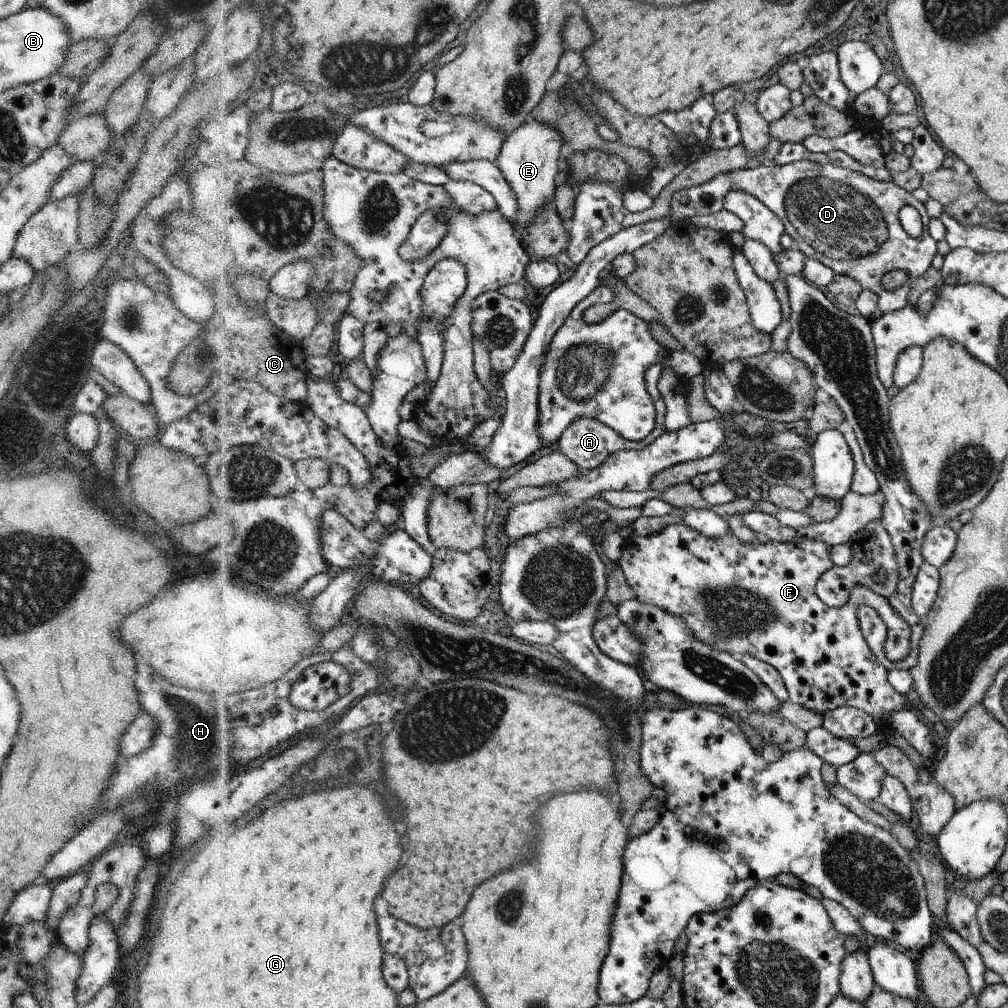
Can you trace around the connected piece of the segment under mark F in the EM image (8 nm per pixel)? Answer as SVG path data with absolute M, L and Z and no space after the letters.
M670 524L670 526L666 526L666 528L663 528L660 532L655 532L650 536L631 535L625 540L625 550L622 551L622 556L617 563L628 579L629 585L633 587L636 599L644 602L644 604L650 604L650 606L658 606L658 608L669 611L669 613L674 614L674 616L680 616L680 618L688 624L690 630L694 631L694 636L696 636L700 642L710 644L710 646L713 646L714 650L718 652L726 652L726 654L731 654L734 657L749 654L752 658L761 659L762 662L767 662L777 667L777 670L781 672L781 676L785 681L786 690L789 690L790 702L800 704L800 706L804 706L806 710L814 710L814 712L818 712L818 714L823 717L824 714L832 713L833 710L841 706L859 708L862 712L866 712L870 718L874 718L874 722L876 722L875 734L881 734L886 732L888 728L884 723L884 718L890 716L890 714L894 714L894 712L896 712L896 714L904 714L909 707L909 703L906 701L906 696L902 695L889 681L889 672L886 670L886 667L882 666L881 662L878 662L876 655L870 650L868 640L861 631L860 619L857 617L858 607L860 605L871 606L878 612L878 616L881 616L882 620L884 620L886 631L888 632L888 638L886 638L886 642L884 642L884 652L886 652L888 660L892 662L902 661L908 656L910 652L912 627L902 618L901 614L898 614L897 610L894 610L889 599L884 598L884 596L878 594L877 591L870 590L868 586L860 586L860 584L852 586L846 604L840 606L840 608L830 607L827 603L822 602L822 599L818 598L816 586L820 578L834 566L834 562L830 560L830 548L832 548L832 545L826 544L826 542L810 540L810 538L803 537L785 543L770 541L768 544L759 541L756 543L744 542L732 534L732 532L730 532L728 536L722 536L722 538L706 538L702 532L689 530L683 526L674 528L672 524Z

